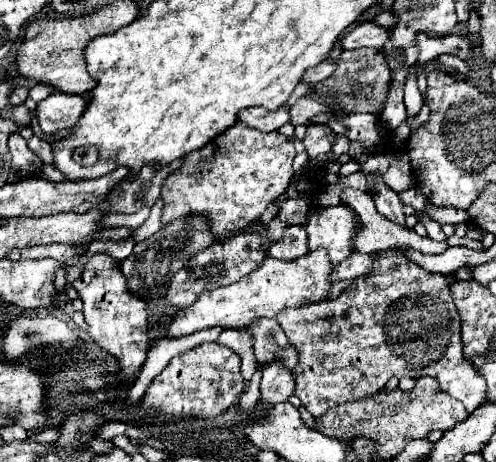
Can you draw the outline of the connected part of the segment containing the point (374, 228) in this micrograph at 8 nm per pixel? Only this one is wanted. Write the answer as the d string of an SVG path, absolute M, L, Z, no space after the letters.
M347 188L343 194L341 194L341 200L347 200L351 204L351 208L355 208L355 212L359 214L361 222L363 222L363 230L357 234L357 240L355 240L355 248L359 252L375 252L375 250L389 250L389 248L403 248L403 250L417 250L421 254L441 254L445 248L447 248L447 242L435 242L431 240L429 236L417 236L415 230L409 230L401 224L395 224L391 222L389 218L381 216L375 206L373 206L373 200L371 196L365 192L365 190L353 190L353 188Z

